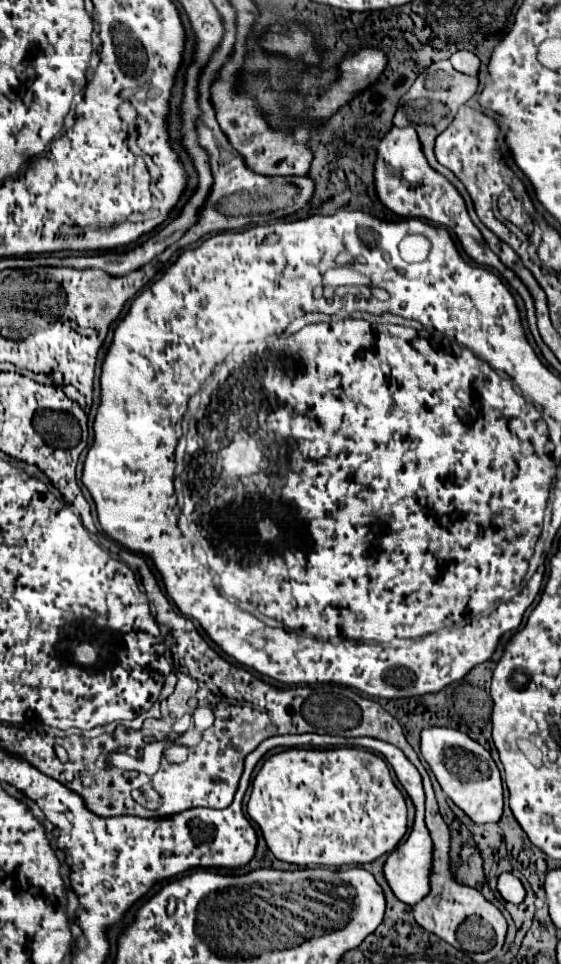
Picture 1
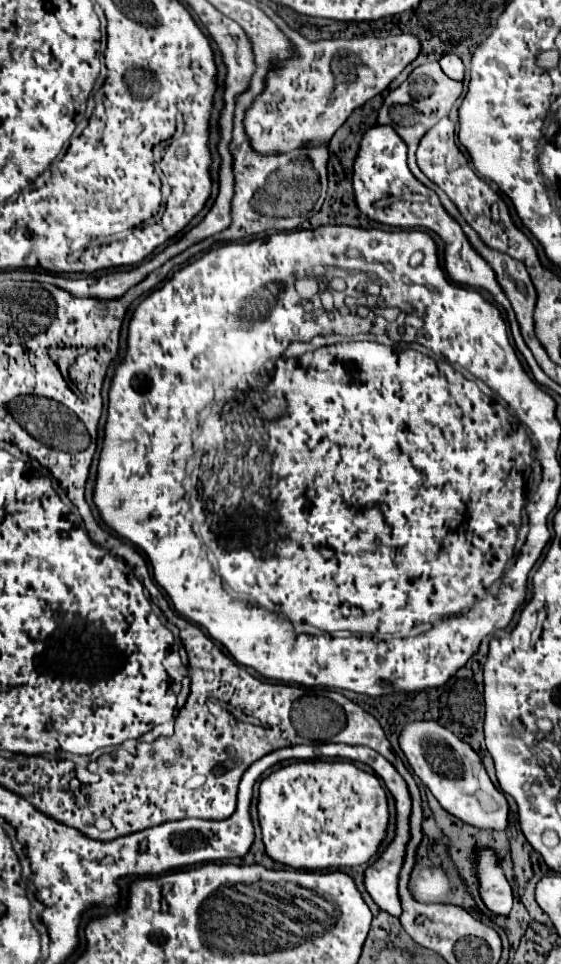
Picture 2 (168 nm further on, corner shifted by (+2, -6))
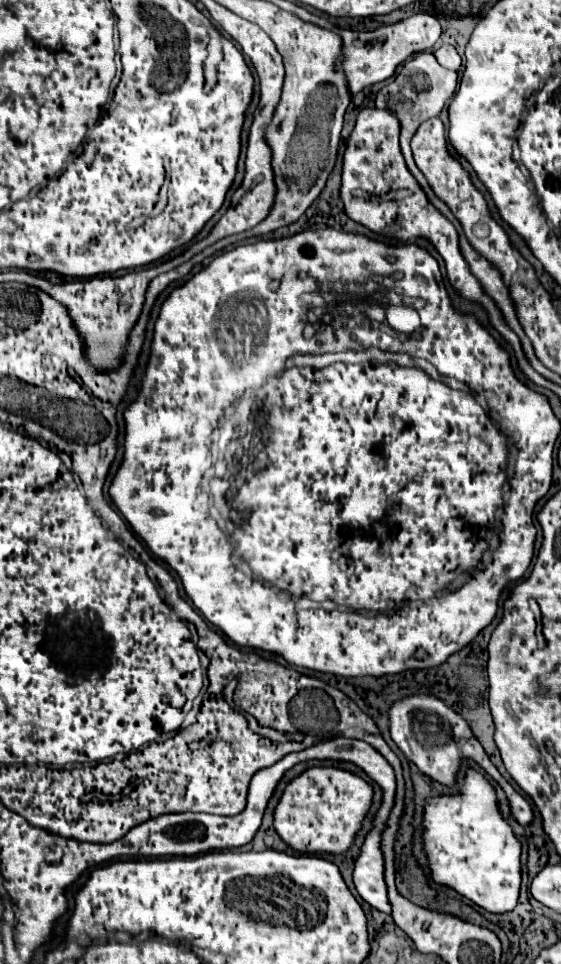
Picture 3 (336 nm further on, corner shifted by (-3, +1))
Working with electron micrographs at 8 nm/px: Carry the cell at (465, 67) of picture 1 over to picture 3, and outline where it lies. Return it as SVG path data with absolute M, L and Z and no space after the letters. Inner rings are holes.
M442 46L434 52L436 60L444 66L444 68L450 68L450 70L460 70L460 54L456 52L454 46Z

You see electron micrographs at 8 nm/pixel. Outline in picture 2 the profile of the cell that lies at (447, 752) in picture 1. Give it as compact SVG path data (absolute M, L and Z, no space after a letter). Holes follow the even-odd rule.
M415 721L405 725L399 733L399 747L405 753L413 773L435 795L445 811L479 829L507 829L509 803L491 783L479 755L471 749L471 745L455 737L437 721Z

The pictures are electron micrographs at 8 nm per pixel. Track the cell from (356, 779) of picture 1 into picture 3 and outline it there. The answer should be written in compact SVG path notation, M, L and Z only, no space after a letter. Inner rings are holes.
M310 766L284 788L274 808L274 830L300 854L344 854L362 830L362 822L372 808L372 798L374 788L354 772L334 766Z

